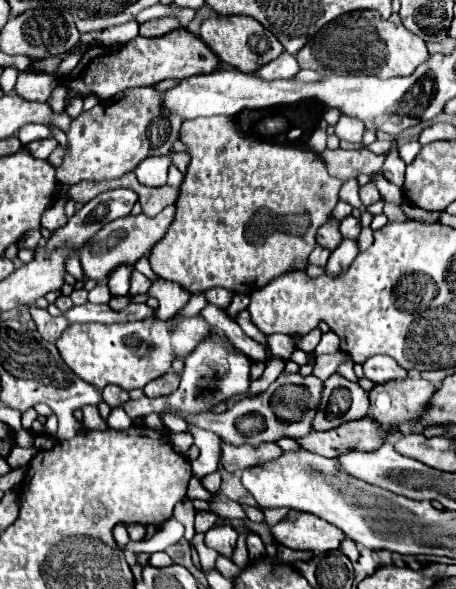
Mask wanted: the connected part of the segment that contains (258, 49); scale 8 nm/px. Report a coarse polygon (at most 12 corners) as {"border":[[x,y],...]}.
{"border":[[252,16],[202,22],[200,38],[242,70],[276,60],[284,46]]}

